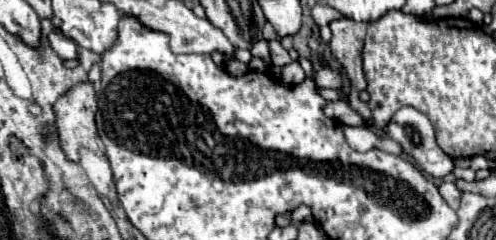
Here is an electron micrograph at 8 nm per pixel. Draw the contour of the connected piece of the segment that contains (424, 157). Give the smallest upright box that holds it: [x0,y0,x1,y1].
[387,107,453,179]

